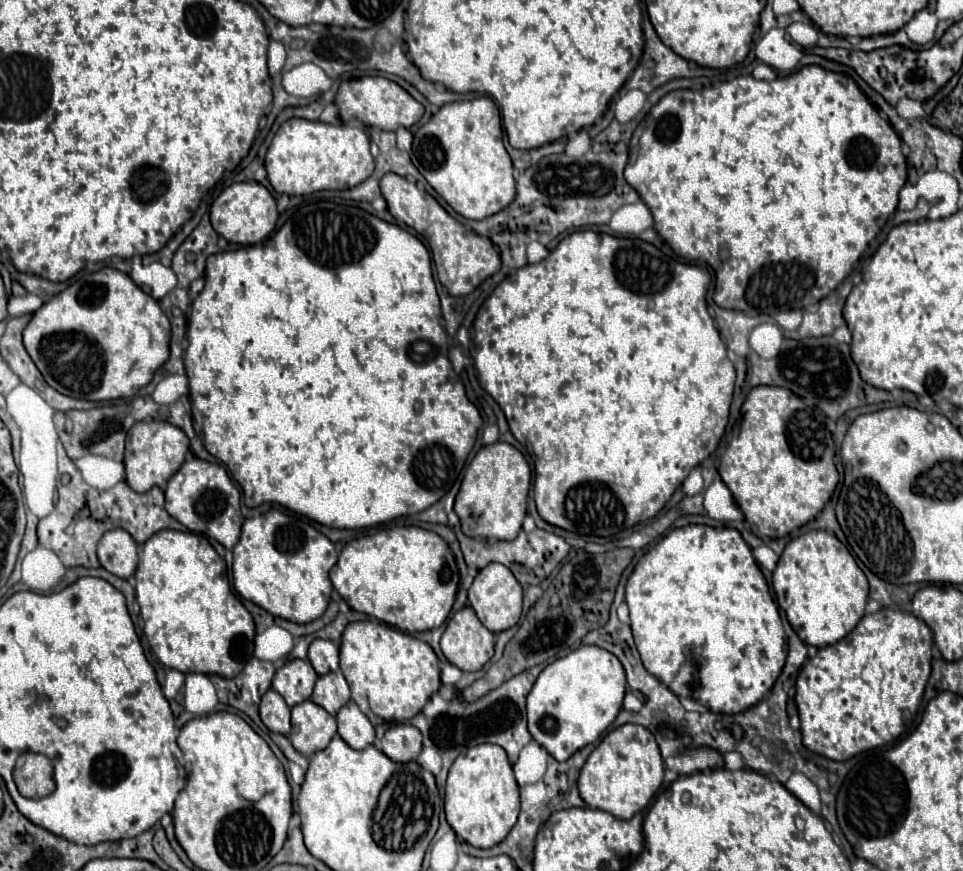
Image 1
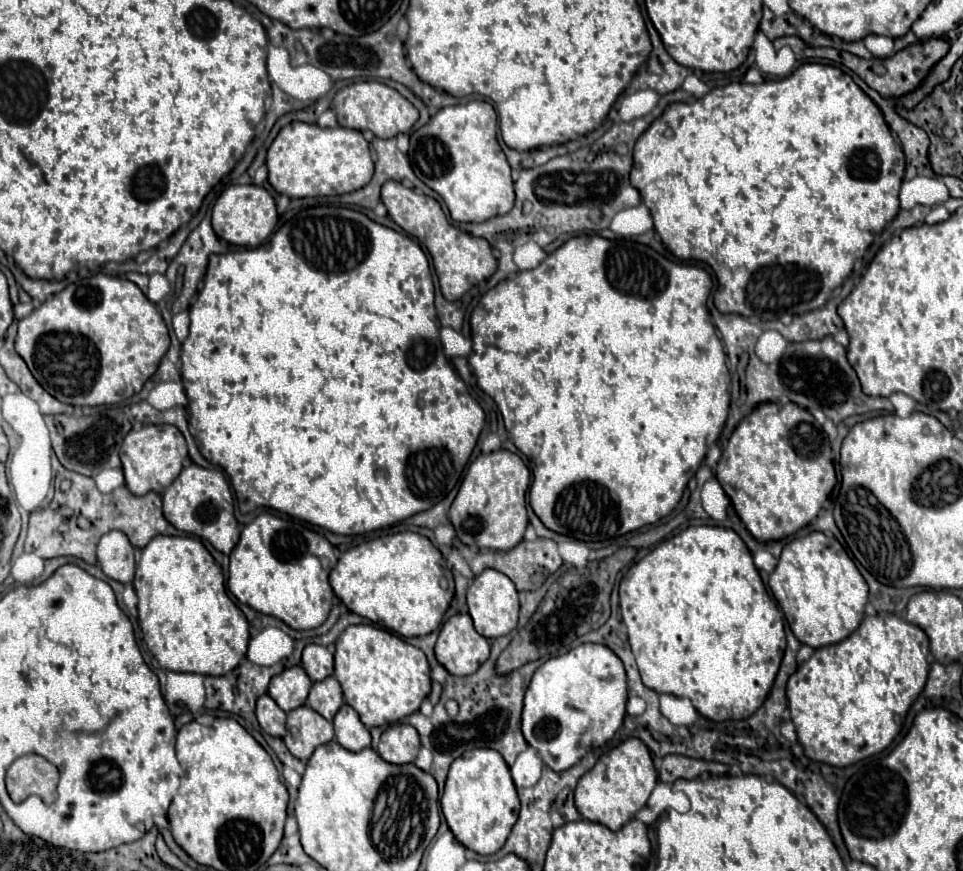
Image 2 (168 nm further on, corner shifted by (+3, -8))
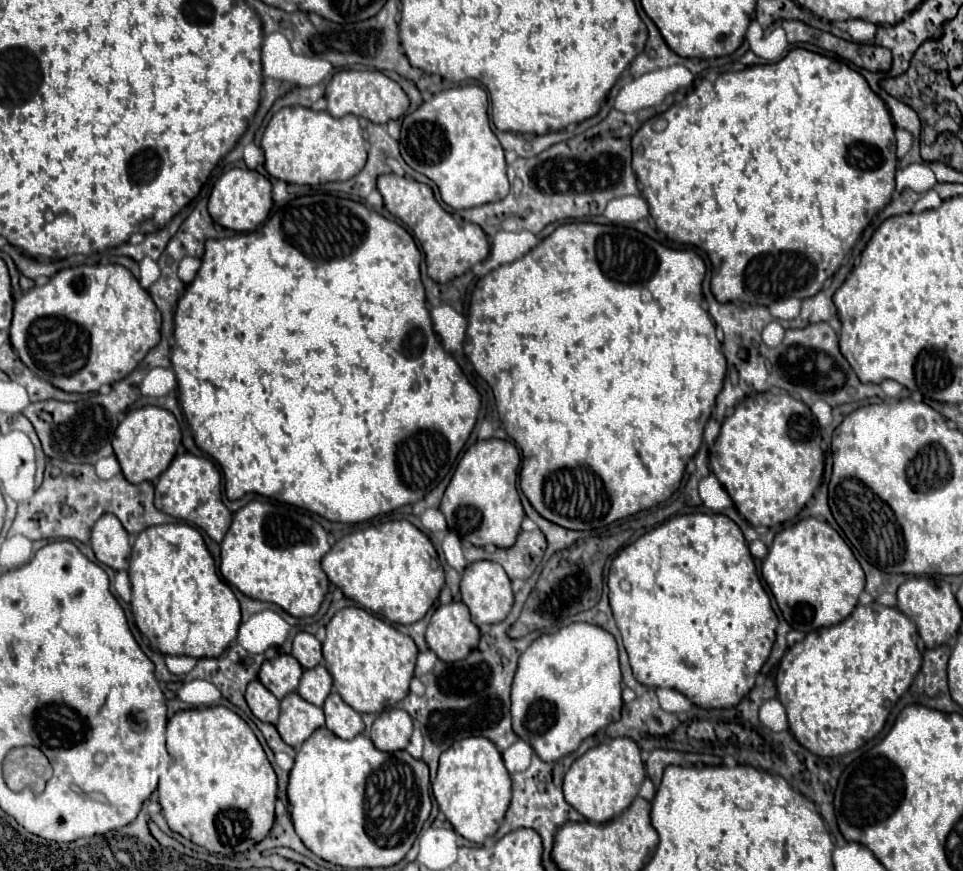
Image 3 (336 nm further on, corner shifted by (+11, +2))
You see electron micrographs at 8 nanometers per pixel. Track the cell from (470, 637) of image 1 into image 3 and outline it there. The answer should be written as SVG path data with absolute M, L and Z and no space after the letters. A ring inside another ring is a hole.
M452 602L446 606L438 606L436 612L430 618L428 630L426 630L426 642L430 650L436 652L436 656L444 662L458 662L464 660L480 642L480 630L470 620L470 612L462 602Z

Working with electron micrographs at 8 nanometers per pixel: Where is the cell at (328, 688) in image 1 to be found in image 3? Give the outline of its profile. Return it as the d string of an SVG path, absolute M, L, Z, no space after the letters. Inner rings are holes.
M318 664L316 668L304 670L296 692L304 700L308 700L310 704L322 706L324 700L326 700L326 696L330 694L330 690L332 690L332 676L328 674L328 670L322 664Z

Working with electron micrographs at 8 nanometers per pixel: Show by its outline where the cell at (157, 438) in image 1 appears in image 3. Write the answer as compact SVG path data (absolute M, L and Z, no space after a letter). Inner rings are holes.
M142 406L130 410L126 418L118 424L112 440L112 448L120 462L122 474L132 484L140 484L144 480L156 482L158 476L172 462L178 446L180 446L180 426L170 410L158 406Z

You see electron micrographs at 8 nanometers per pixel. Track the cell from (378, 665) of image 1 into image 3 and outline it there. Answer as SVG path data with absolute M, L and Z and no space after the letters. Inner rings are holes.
M352 606L336 612L326 624L322 654L324 666L332 674L334 688L342 700L360 714L380 714L408 694L418 648L410 636L398 632L392 624L364 608Z

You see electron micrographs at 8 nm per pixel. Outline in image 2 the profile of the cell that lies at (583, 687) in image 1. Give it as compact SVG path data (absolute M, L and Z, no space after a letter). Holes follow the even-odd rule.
M580 644L568 654L550 658L534 672L524 698L522 734L552 770L568 770L590 750L606 744L614 736L614 732L622 726L626 714L626 698L626 672L620 658L602 644Z

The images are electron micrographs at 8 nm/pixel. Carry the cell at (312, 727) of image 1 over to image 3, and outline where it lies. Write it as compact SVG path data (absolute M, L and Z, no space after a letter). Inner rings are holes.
M296 692L282 698L280 708L280 720L276 724L276 730L280 732L282 740L290 744L292 748L300 748L302 742L318 728L324 726L324 712L322 708L308 704L304 698L300 698Z

